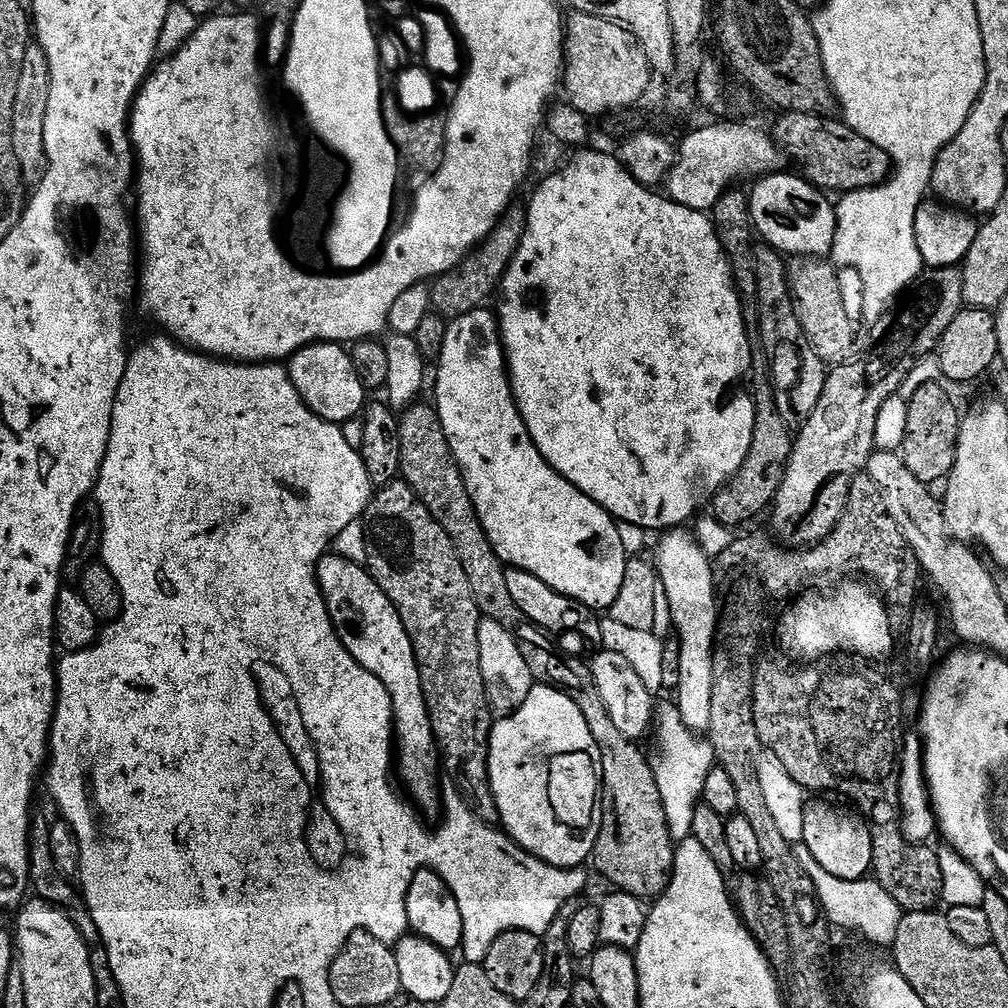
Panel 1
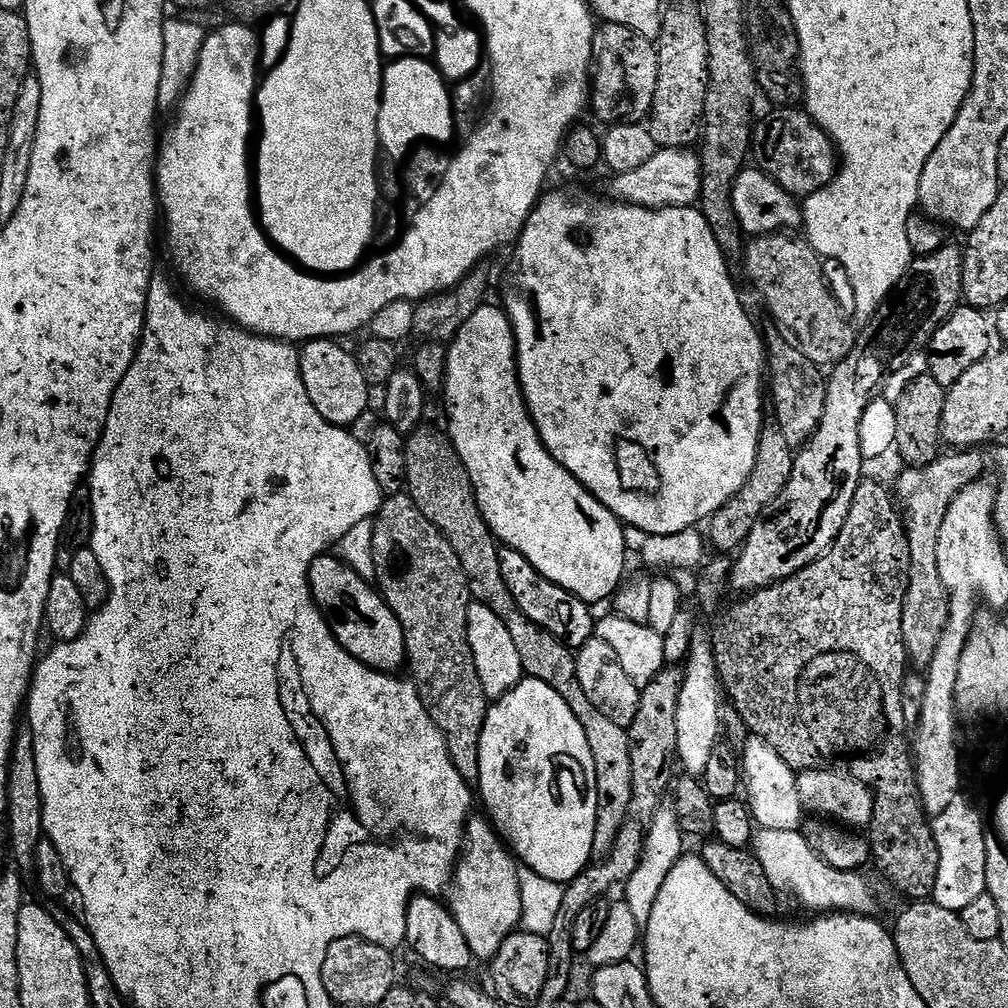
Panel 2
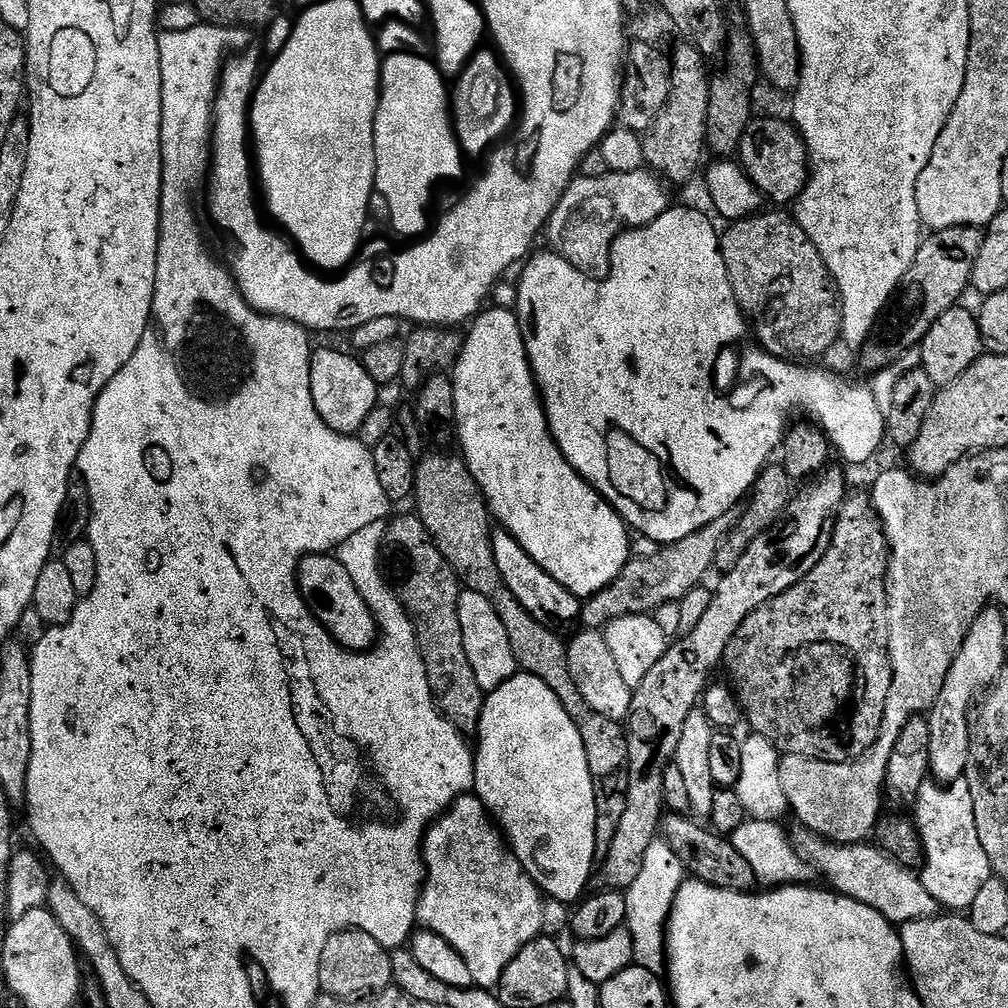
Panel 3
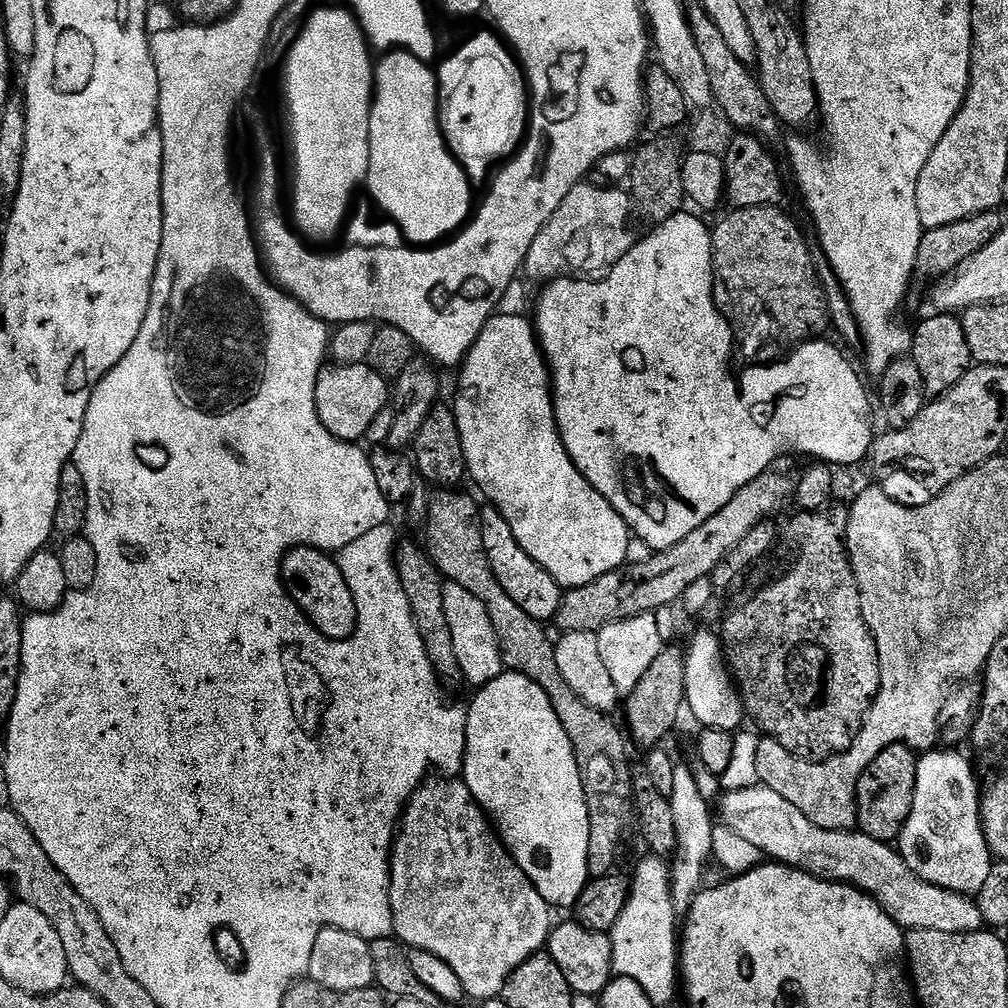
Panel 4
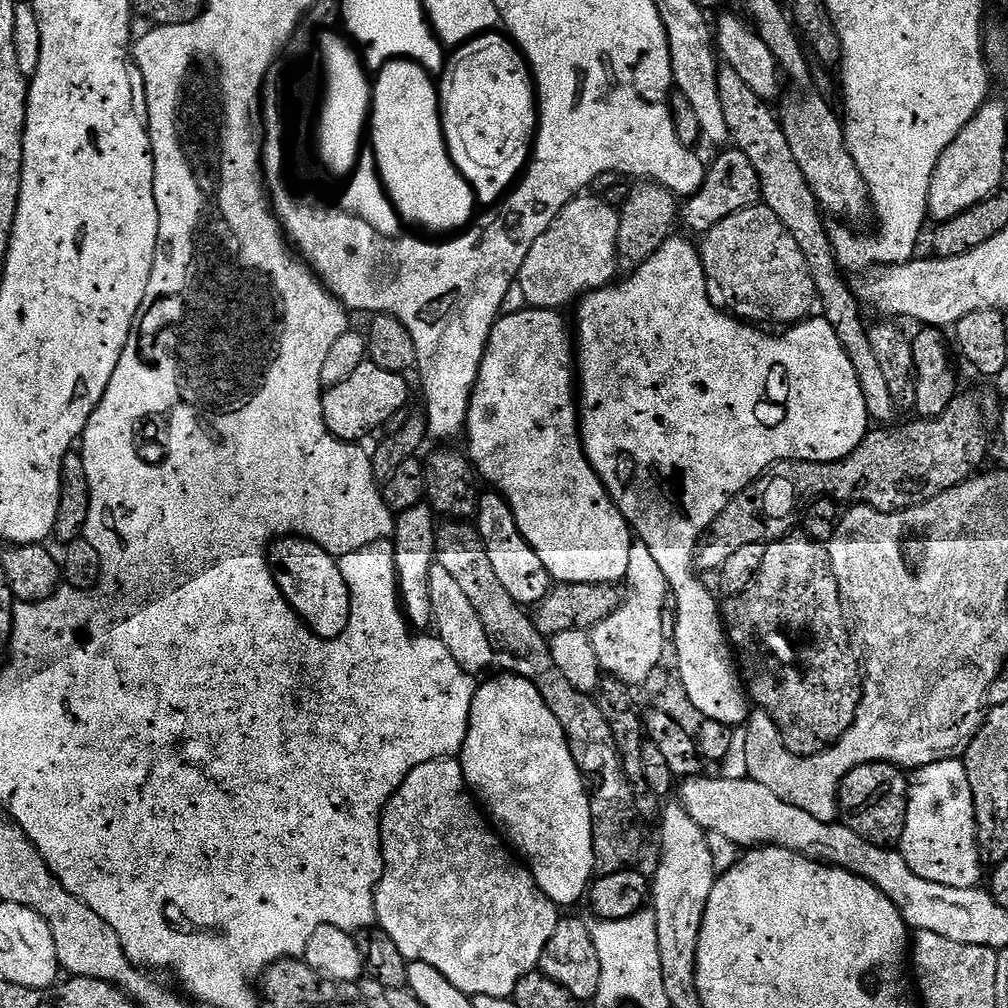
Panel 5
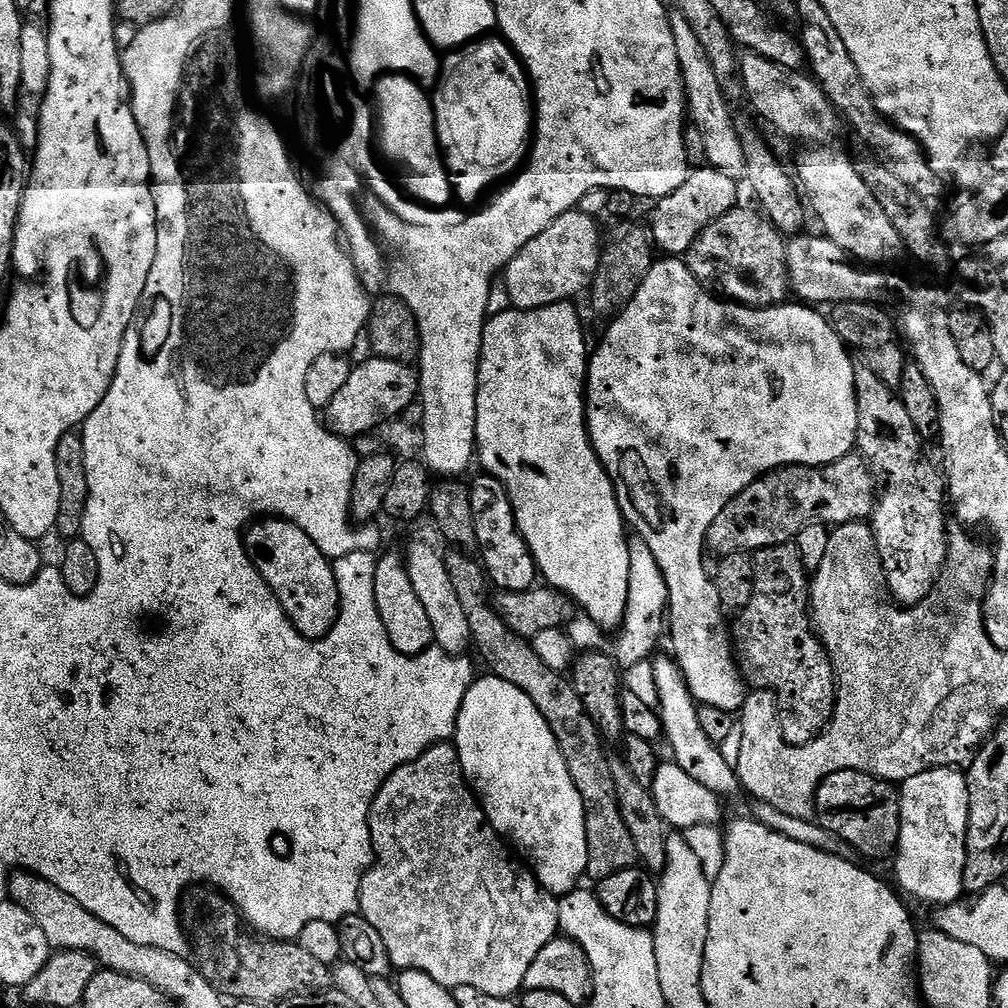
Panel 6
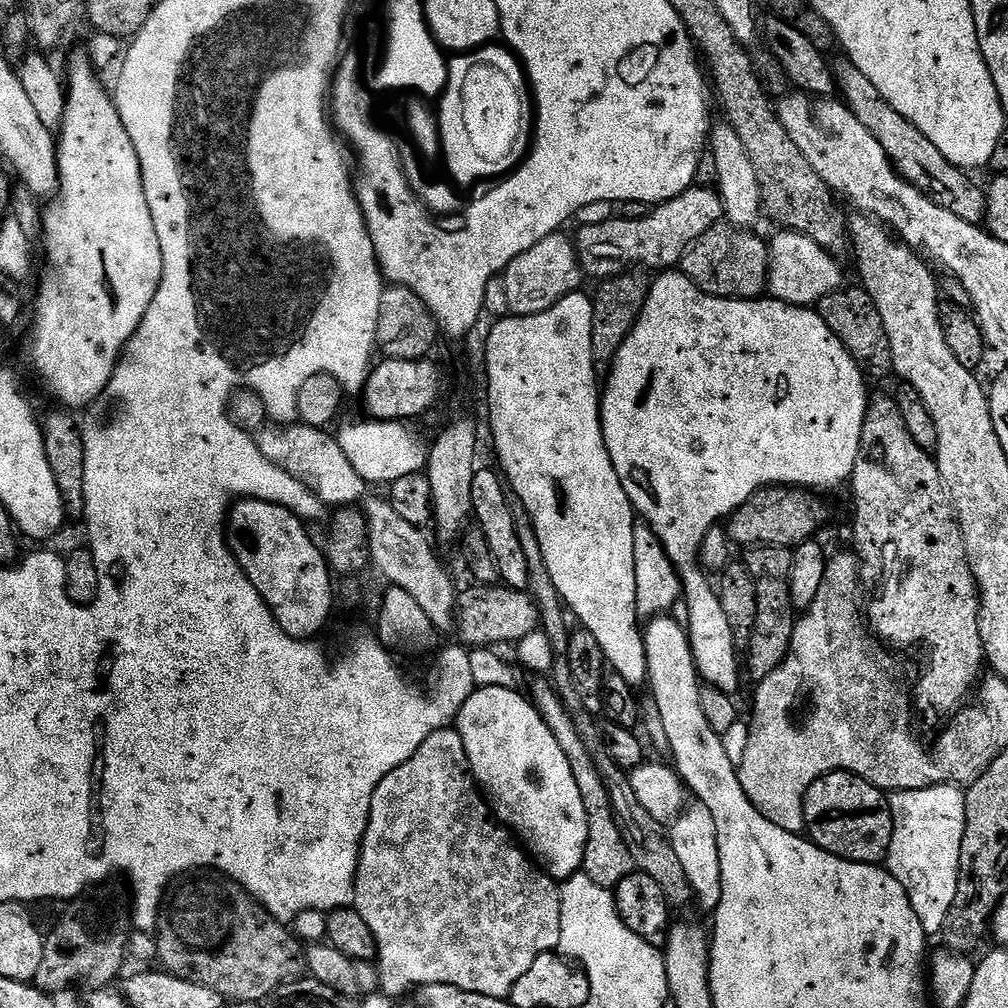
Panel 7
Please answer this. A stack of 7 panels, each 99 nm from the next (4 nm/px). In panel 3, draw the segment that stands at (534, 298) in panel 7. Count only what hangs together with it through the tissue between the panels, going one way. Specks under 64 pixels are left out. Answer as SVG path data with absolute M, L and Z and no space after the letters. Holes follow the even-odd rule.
M643 167L632 173L608 172L604 177L577 175L562 194L546 225L551 251L596 280L612 272L612 243L629 228L641 228L667 212L669 189L665 181Z

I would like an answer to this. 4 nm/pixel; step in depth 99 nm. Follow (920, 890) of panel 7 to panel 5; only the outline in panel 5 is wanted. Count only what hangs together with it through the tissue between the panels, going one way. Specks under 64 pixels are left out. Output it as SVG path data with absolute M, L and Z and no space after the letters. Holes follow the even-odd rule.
M963 759L934 762L911 773L906 826L902 830L898 851L904 855L906 866L910 866L910 870L914 870L918 878L926 878L926 882L938 882L938 886L951 888L974 888L981 883L982 853L980 843L976 840L974 794L970 786L970 778L966 778Z

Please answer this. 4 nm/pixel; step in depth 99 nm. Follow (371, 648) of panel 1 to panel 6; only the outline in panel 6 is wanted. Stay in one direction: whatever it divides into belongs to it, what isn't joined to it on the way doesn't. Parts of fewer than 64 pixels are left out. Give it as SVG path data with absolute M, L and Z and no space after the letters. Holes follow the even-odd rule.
M261 518L243 533L243 537L250 562L258 574L262 574L294 627L307 640L323 640L329 636L339 618L339 592L333 561L324 556L316 543L289 520Z

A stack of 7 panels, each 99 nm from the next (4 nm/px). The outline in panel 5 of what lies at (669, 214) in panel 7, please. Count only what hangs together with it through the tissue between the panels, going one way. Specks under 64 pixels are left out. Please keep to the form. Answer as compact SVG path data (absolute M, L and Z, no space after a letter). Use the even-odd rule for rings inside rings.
M732 146L717 158L713 164L707 165L702 186L695 194L687 197L682 208L682 224L685 224L692 232L703 234L711 230L718 222L722 222L730 214L734 214L743 208L751 208L752 205L761 203L760 179L750 166L750 158L742 154L740 149Z

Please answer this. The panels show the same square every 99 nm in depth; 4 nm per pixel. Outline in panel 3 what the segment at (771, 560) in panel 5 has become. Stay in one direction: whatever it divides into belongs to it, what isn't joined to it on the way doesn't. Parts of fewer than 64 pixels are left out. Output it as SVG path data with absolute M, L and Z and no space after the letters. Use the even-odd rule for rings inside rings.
M867 491L860 492L857 496L849 495L840 508L840 516L836 520L836 529L832 531L832 545L826 550L822 562L802 578L790 590L778 594L778 598L770 598L762 606L758 606L738 626L738 634L724 651L723 667L728 667L732 675L730 681L734 695L740 701L740 710L743 719L748 720L751 731L765 738L776 747L776 751L789 756L805 756L808 760L825 760L831 764L841 764L849 758L862 756L876 745L880 736L880 727L884 717L886 698L890 698L890 682L892 681L892 663L888 657L888 594L886 591L886 577L888 574L888 540L884 536L884 527L880 525L880 516L872 504L871 495Z

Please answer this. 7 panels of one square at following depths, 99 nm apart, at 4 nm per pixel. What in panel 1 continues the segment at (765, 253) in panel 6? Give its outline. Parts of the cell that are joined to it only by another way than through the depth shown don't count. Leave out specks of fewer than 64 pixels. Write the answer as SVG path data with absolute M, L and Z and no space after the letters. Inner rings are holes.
M820 258L793 259L788 268L788 278L796 306L796 316L800 319L800 325L811 348L825 365L835 366L846 364L857 355L856 324L844 305L840 284L832 273L833 265L824 263L828 262Z

